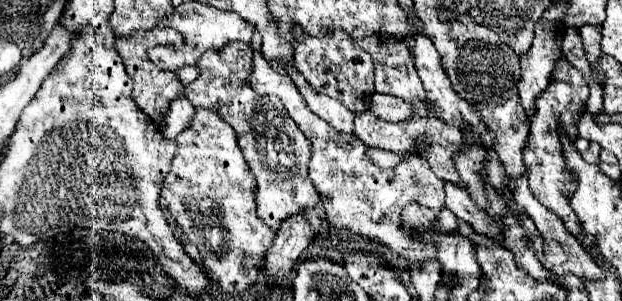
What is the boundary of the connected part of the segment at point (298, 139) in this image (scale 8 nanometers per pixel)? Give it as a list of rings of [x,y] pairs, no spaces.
[[[231,42],[219,52],[205,52],[197,66],[199,78],[185,86],[185,96],[195,108],[209,108],[217,112],[237,132],[239,148],[249,164],[249,170],[257,178],[257,216],[277,232],[283,220],[315,208],[319,204],[319,194],[307,176],[307,162],[311,158],[309,140],[291,120],[277,96],[259,96],[251,90],[247,80],[251,56],[253,50],[245,42]]]

